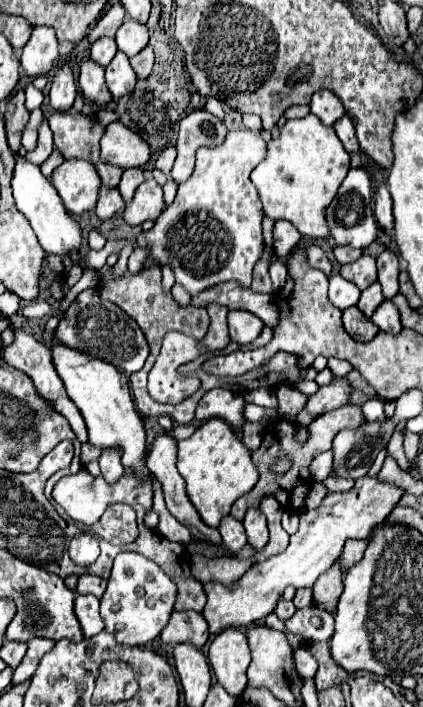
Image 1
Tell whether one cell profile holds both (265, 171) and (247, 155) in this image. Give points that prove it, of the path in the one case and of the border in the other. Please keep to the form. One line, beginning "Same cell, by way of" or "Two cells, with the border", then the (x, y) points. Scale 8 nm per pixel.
Two cells, with the border (265, 213), (259, 199), (259, 194), (250, 176), (254, 168), (260, 162), (263, 162), (263, 159), (266, 157), (267, 143)

